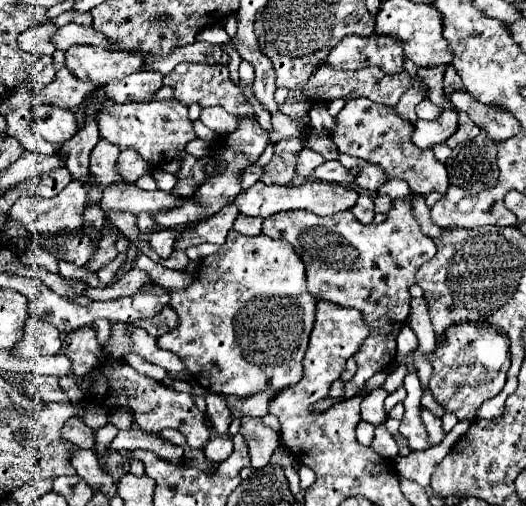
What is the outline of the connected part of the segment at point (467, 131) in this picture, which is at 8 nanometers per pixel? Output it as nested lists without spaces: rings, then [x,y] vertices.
[[[457,111],[457,115],[459,115],[459,127],[457,127],[457,131],[455,131],[447,141],[445,141],[451,149],[453,149],[457,143],[469,141],[469,139],[473,139],[473,137],[479,133],[479,127],[469,119],[467,113]]]

